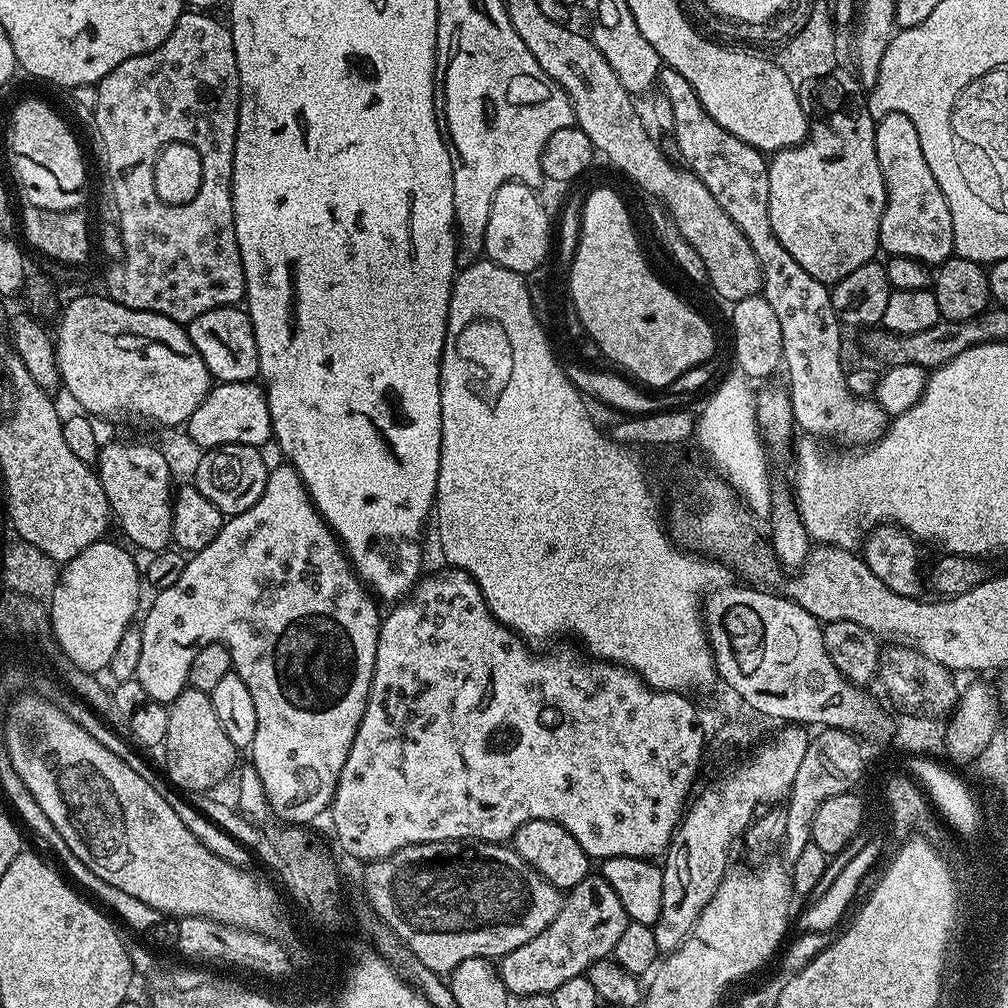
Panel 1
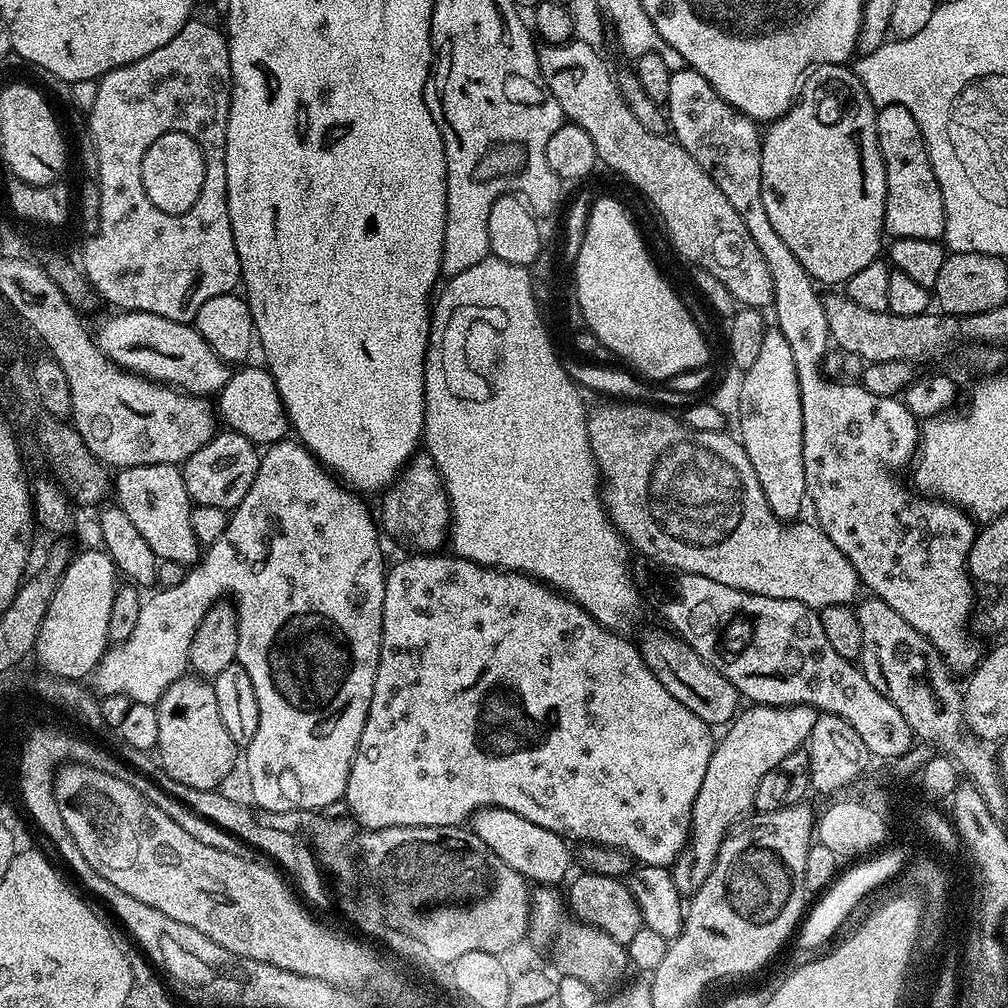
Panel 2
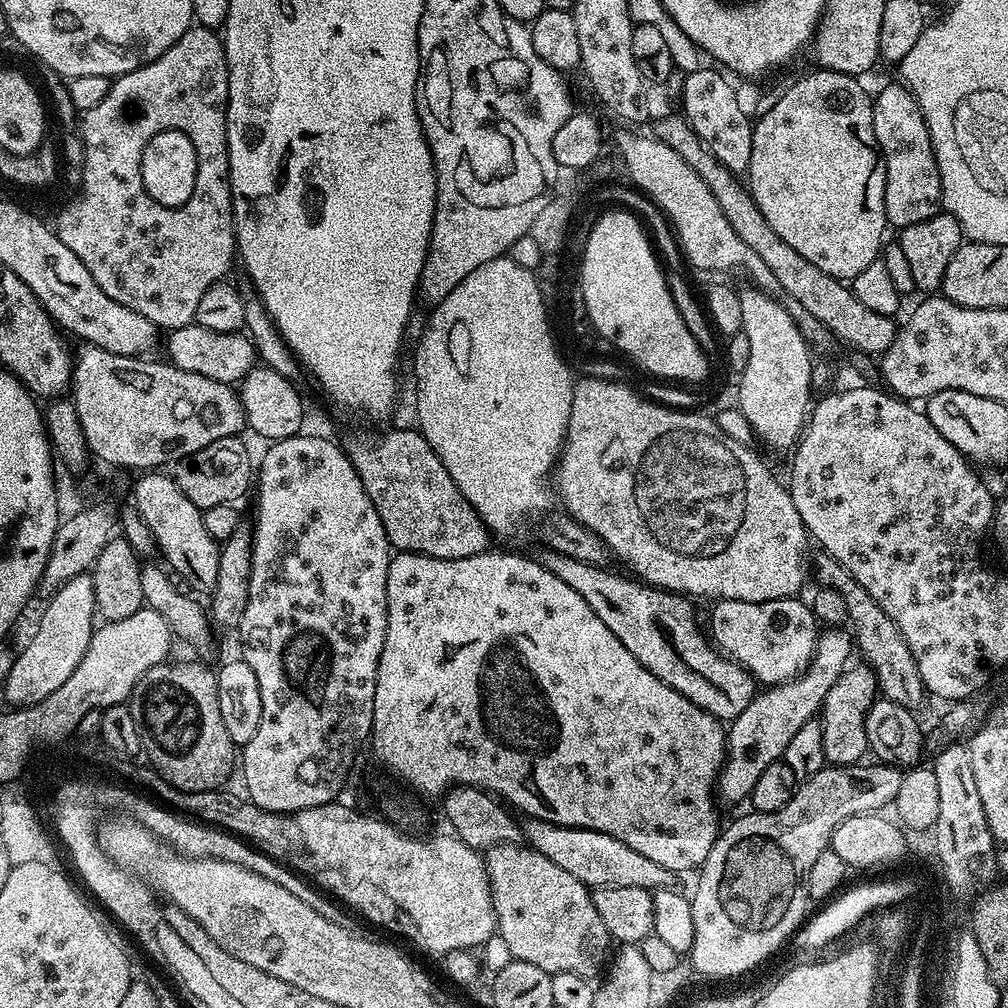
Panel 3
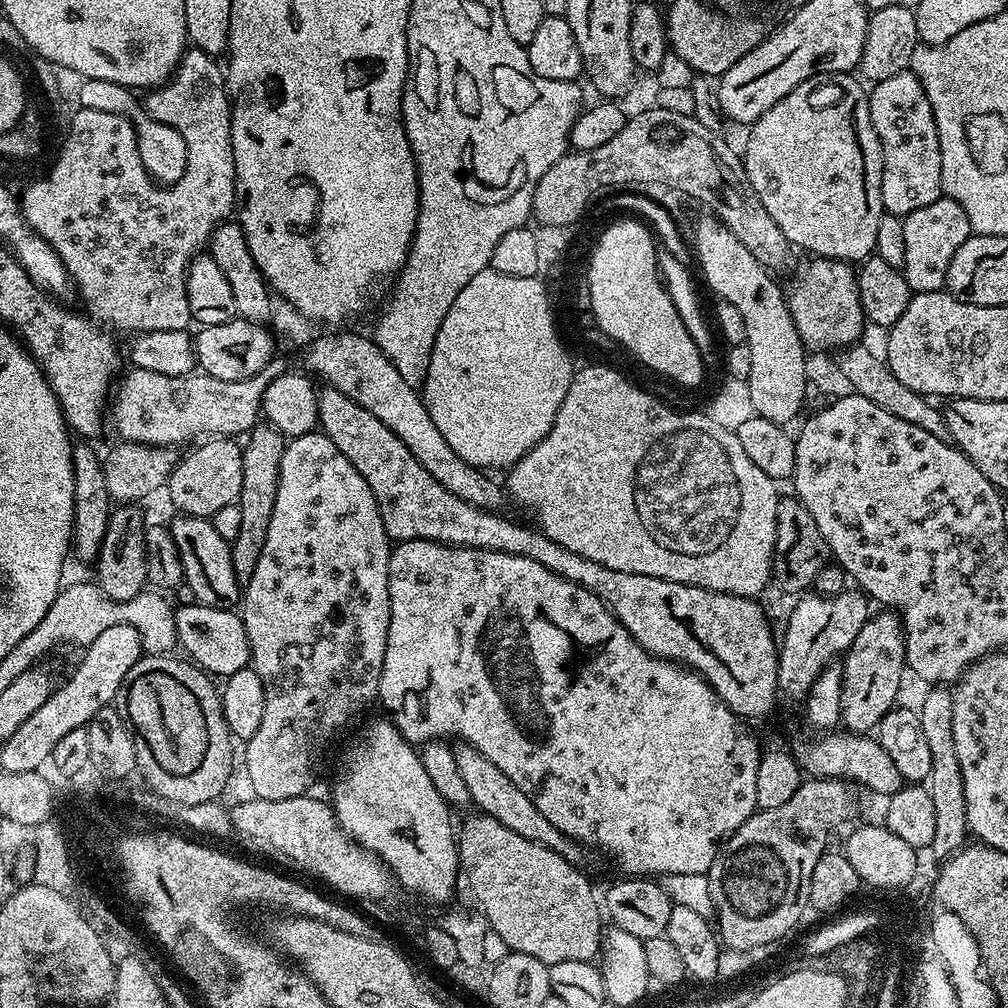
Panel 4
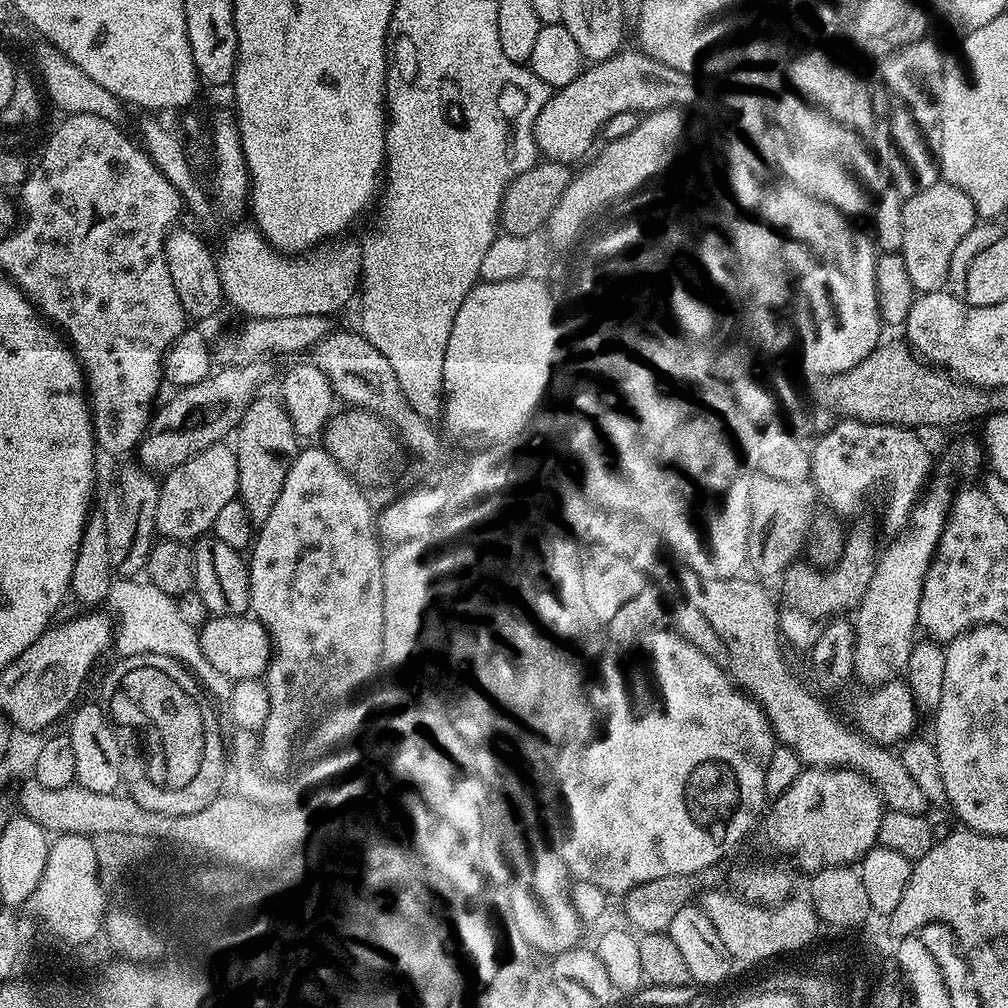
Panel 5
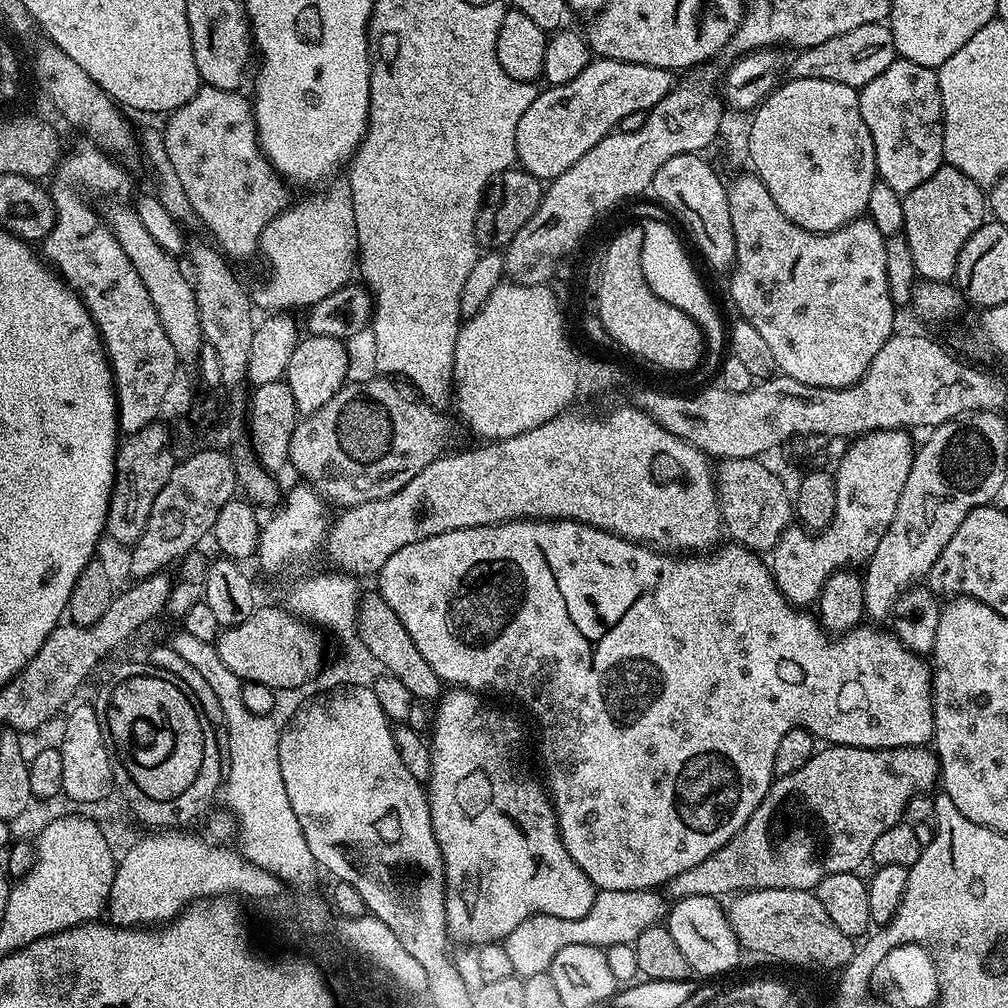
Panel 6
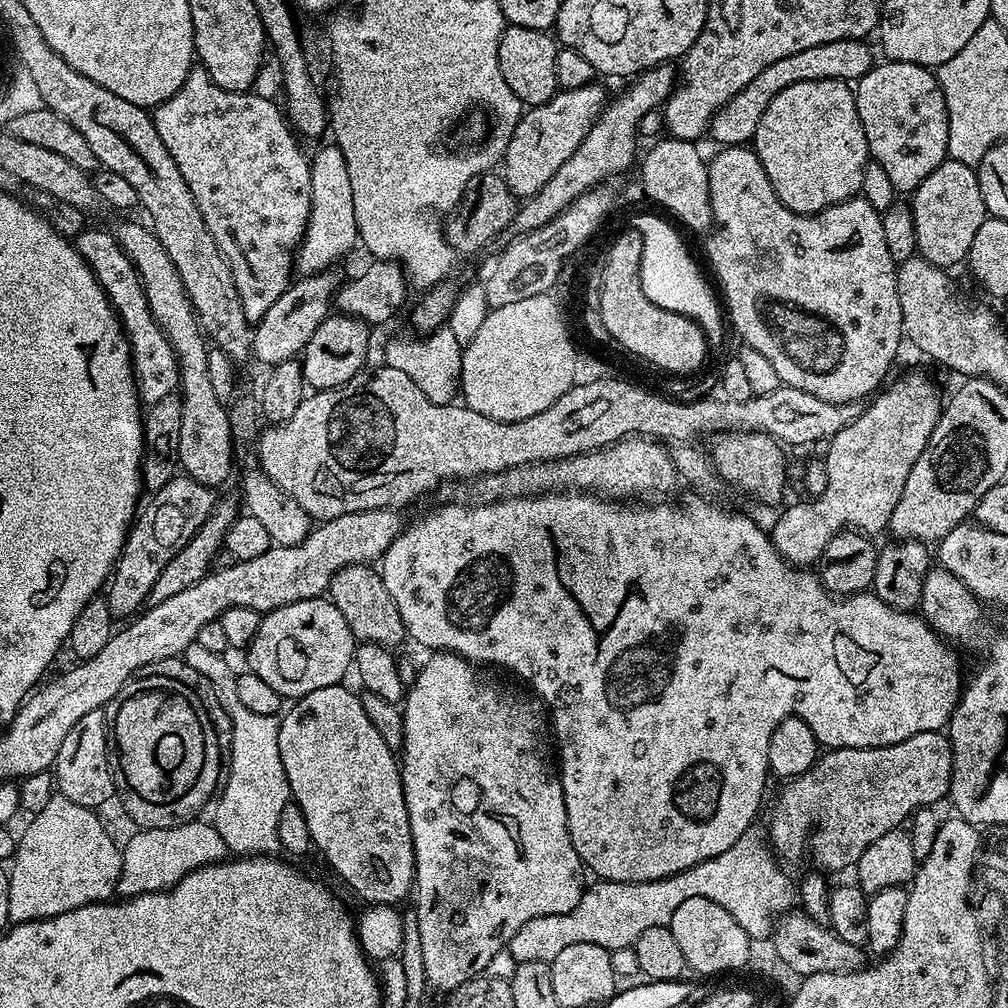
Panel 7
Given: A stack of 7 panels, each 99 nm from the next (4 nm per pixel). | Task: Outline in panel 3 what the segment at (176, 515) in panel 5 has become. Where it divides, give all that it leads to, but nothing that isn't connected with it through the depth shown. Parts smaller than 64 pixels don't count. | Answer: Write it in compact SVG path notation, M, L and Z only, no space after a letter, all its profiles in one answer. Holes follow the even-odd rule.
M240 436L218 438L218 442L210 442L210 446L198 450L198 454L179 461L177 472L174 472L176 486L194 502L194 506L203 510L210 506L236 504L247 488L249 491L254 480L254 464L248 461L248 448L242 441Z

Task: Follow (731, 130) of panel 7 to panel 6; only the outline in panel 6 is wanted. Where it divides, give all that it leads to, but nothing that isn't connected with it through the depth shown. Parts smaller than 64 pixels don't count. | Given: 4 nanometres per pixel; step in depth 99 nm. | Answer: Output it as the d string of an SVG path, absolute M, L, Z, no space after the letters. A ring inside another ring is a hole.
M887 23L857 26L838 38L829 38L818 46L797 51L788 68L787 75L794 80L802 78L822 78L826 82L842 82L842 86L850 86L857 90L865 88L886 66L890 66L898 58L891 27Z

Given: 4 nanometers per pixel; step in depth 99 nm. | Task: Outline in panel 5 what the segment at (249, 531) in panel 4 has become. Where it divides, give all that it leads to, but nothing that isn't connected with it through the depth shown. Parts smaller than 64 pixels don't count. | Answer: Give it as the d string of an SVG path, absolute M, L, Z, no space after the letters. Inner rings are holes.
M257 395L253 400L246 414L242 414L242 422L234 433L240 487L238 498L246 506L253 525L256 526L264 524L266 518L270 518L270 510L274 510L274 502L278 502L278 494L282 494L286 474L296 461L298 451L298 437L290 422L290 414L275 395L264 395Z

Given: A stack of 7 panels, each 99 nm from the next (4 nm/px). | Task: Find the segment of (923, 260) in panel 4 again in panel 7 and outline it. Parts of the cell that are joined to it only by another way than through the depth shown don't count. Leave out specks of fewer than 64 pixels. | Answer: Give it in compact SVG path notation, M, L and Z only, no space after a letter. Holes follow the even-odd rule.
M945 158L938 170L926 174L924 181L911 193L910 207L916 250L920 257L945 270L952 270L955 264L963 265L974 243L974 234L978 234L978 226L982 226L988 216L975 167Z

